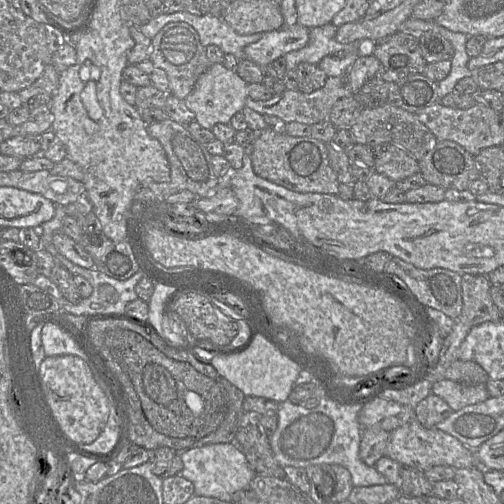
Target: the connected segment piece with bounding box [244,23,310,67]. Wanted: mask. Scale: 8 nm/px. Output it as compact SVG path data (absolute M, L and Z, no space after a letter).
M296 23L263 33L258 41L244 48L245 58L265 67L275 59L305 47L309 32L309 28Z

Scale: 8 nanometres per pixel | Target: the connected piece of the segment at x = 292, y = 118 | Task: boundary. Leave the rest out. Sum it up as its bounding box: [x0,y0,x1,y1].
[245,55,381,125]

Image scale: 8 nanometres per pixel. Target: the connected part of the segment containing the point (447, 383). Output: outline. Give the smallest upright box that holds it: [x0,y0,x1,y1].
[432,378,490,411]

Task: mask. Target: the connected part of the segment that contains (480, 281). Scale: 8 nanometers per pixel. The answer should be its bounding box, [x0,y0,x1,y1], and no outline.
[458,275,502,327]

